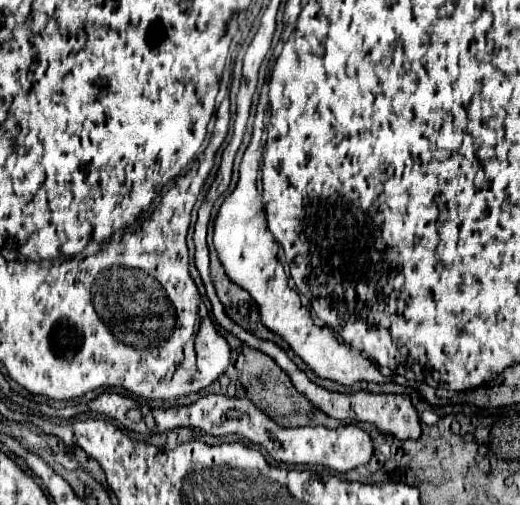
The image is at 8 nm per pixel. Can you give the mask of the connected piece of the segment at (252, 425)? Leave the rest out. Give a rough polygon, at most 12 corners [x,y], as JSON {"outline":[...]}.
{"outline":[[247,397],[167,407],[157,431],[237,433],[275,461],[345,473],[371,439],[347,425],[279,427]]}

